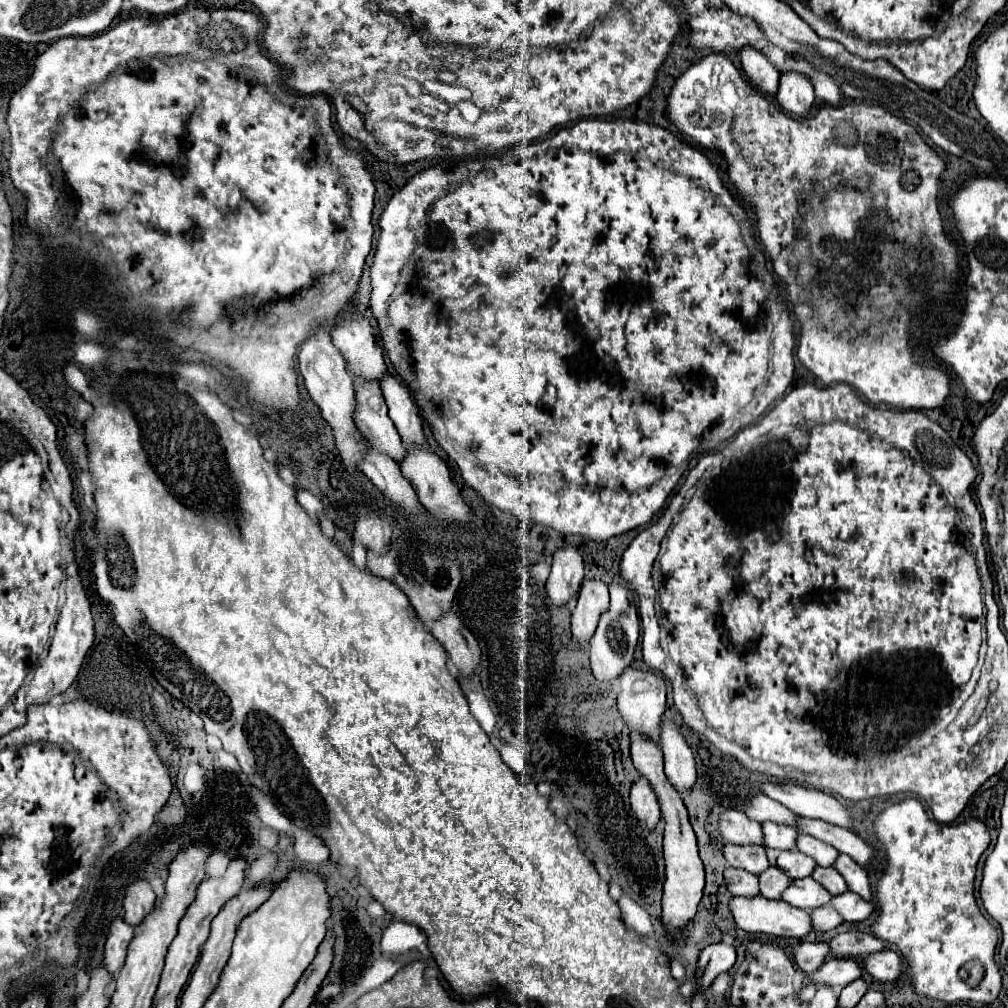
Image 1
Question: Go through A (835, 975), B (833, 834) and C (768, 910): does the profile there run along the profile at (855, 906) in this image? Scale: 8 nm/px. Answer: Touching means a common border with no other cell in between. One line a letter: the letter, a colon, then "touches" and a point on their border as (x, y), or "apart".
A: apart
B: apart
C: apart

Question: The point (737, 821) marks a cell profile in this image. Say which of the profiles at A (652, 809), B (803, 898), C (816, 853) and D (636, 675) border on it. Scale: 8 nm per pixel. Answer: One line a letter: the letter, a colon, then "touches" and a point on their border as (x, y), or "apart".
A: apart
B: apart
C: apart
D: apart

